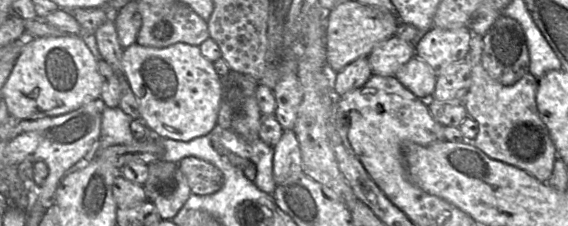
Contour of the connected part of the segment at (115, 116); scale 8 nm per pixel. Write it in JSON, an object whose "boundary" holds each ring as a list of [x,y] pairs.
{"boundary":[[[102,106],[101,148],[128,145],[137,141],[130,130],[130,124],[133,120],[120,107],[109,108]]]}

